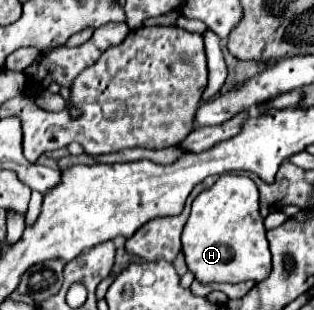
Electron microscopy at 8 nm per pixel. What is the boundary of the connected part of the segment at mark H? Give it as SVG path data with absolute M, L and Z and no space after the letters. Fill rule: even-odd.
M223 174L209 190L203 190L193 202L191 216L181 234L181 244L185 264L201 284L265 280L273 264L263 216L259 214L259 192L255 182L249 176Z

